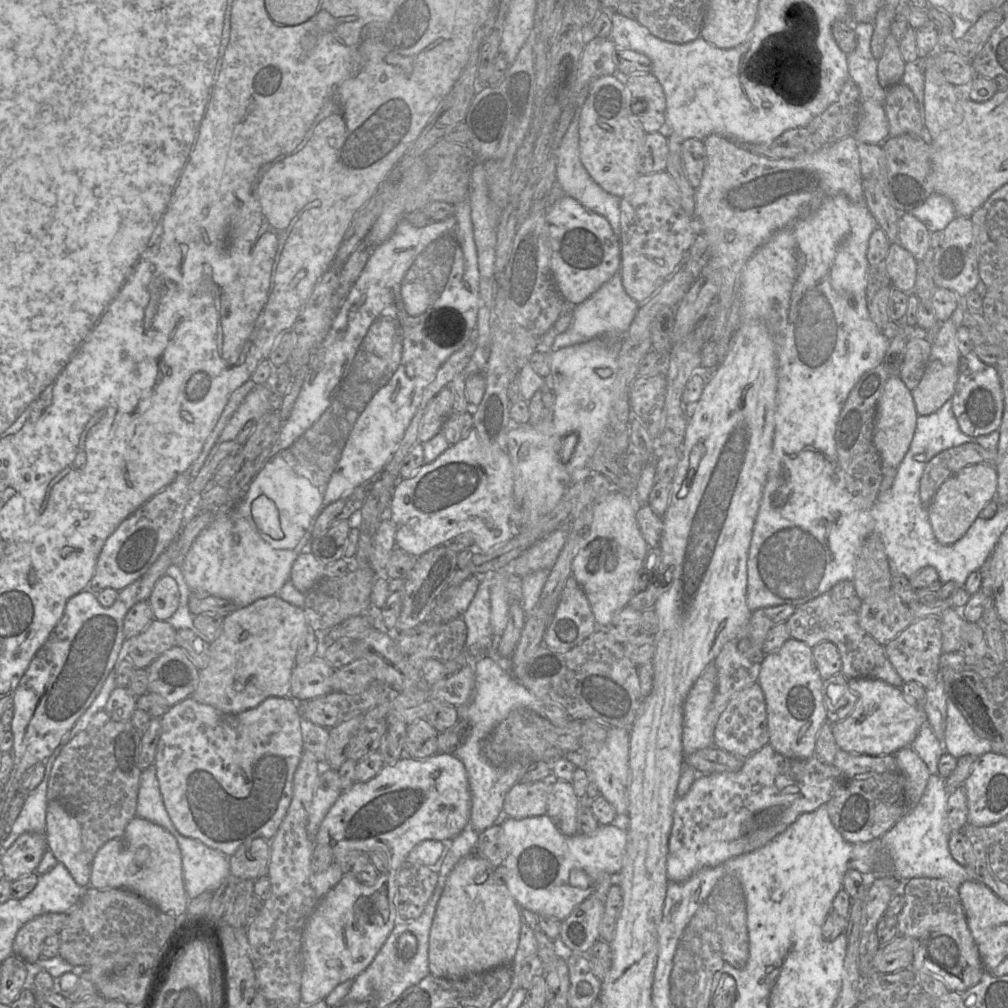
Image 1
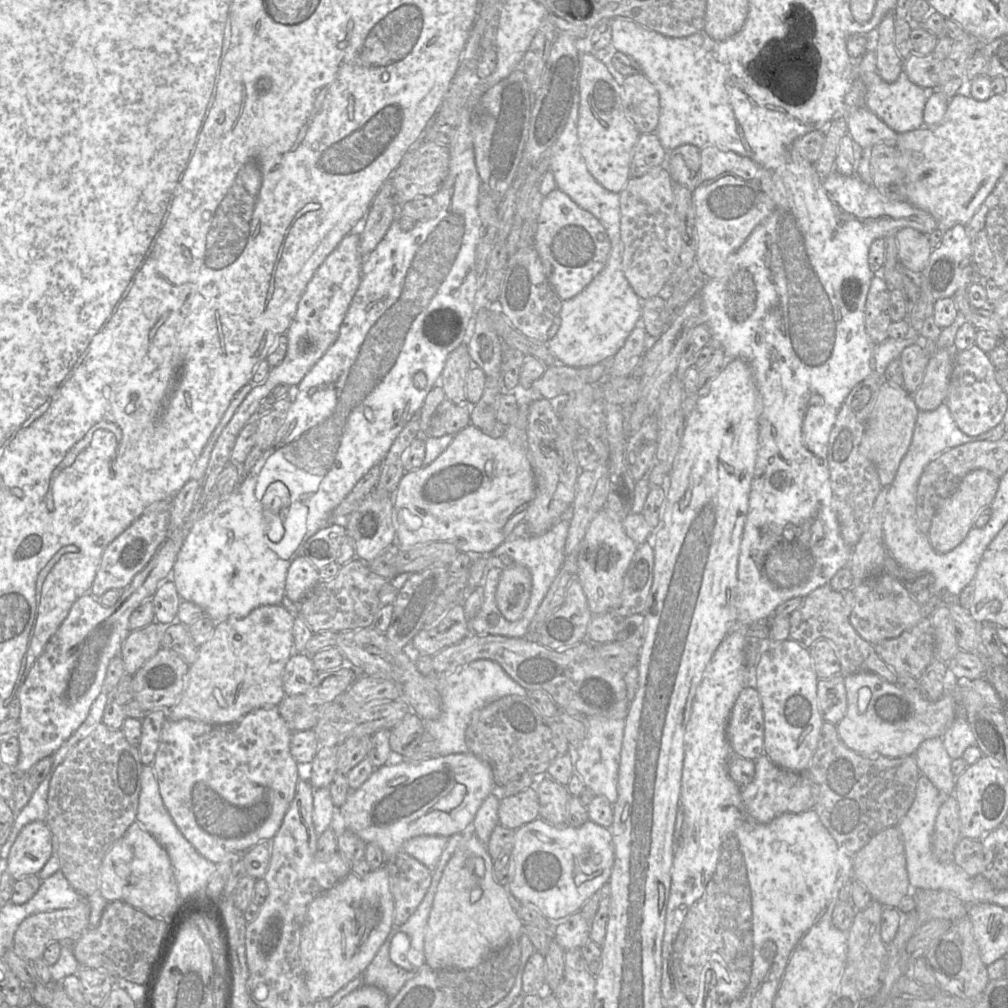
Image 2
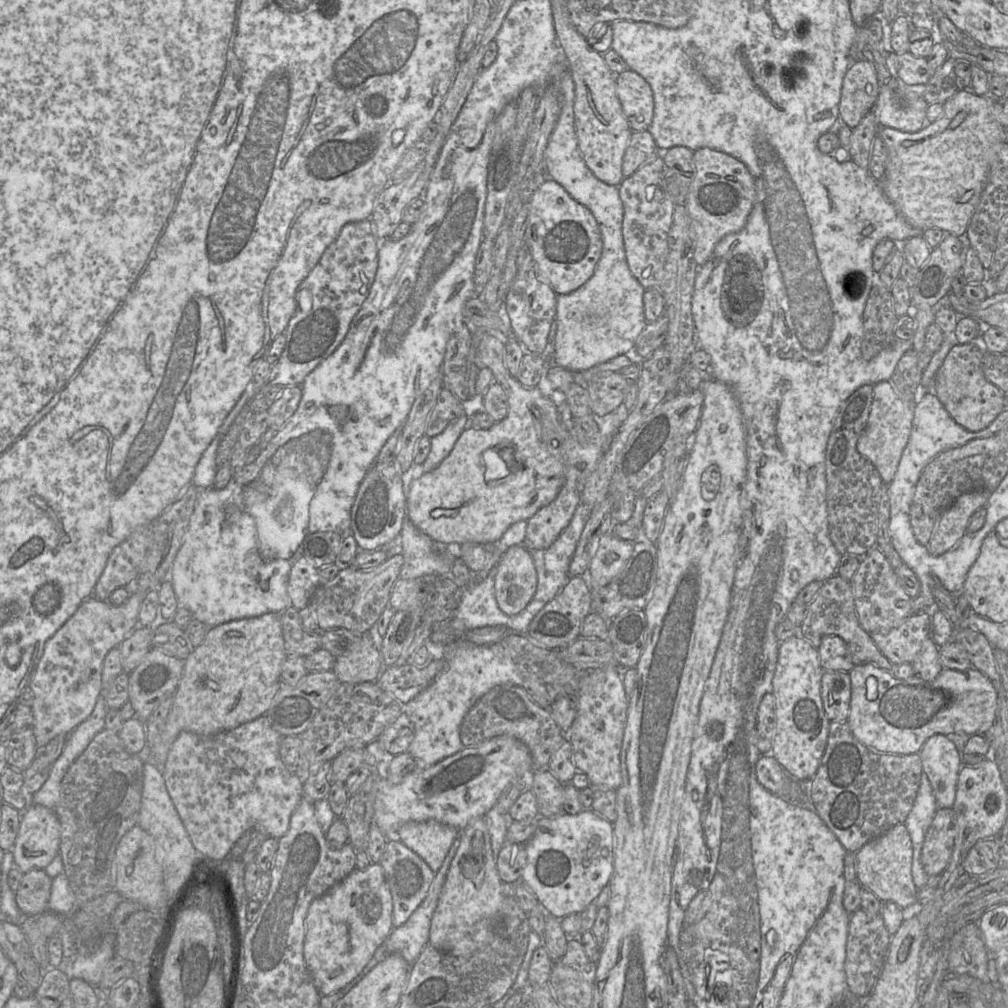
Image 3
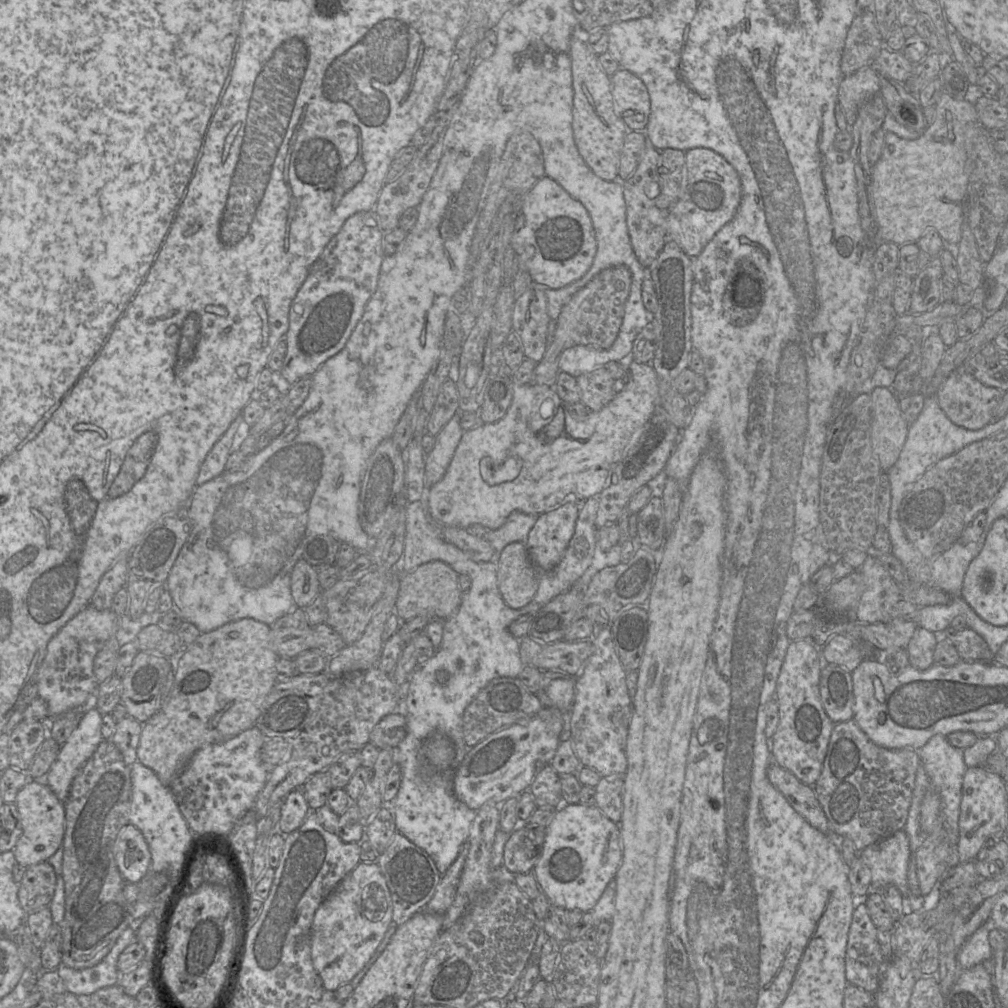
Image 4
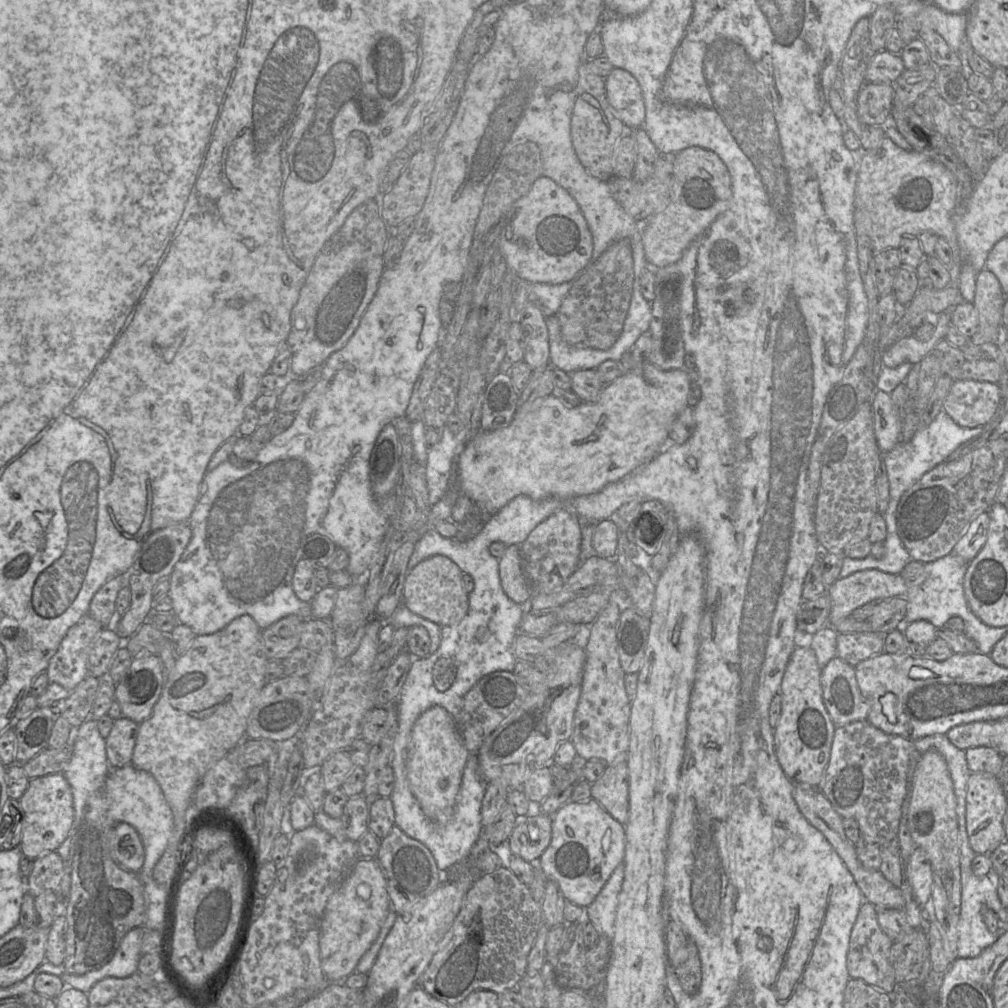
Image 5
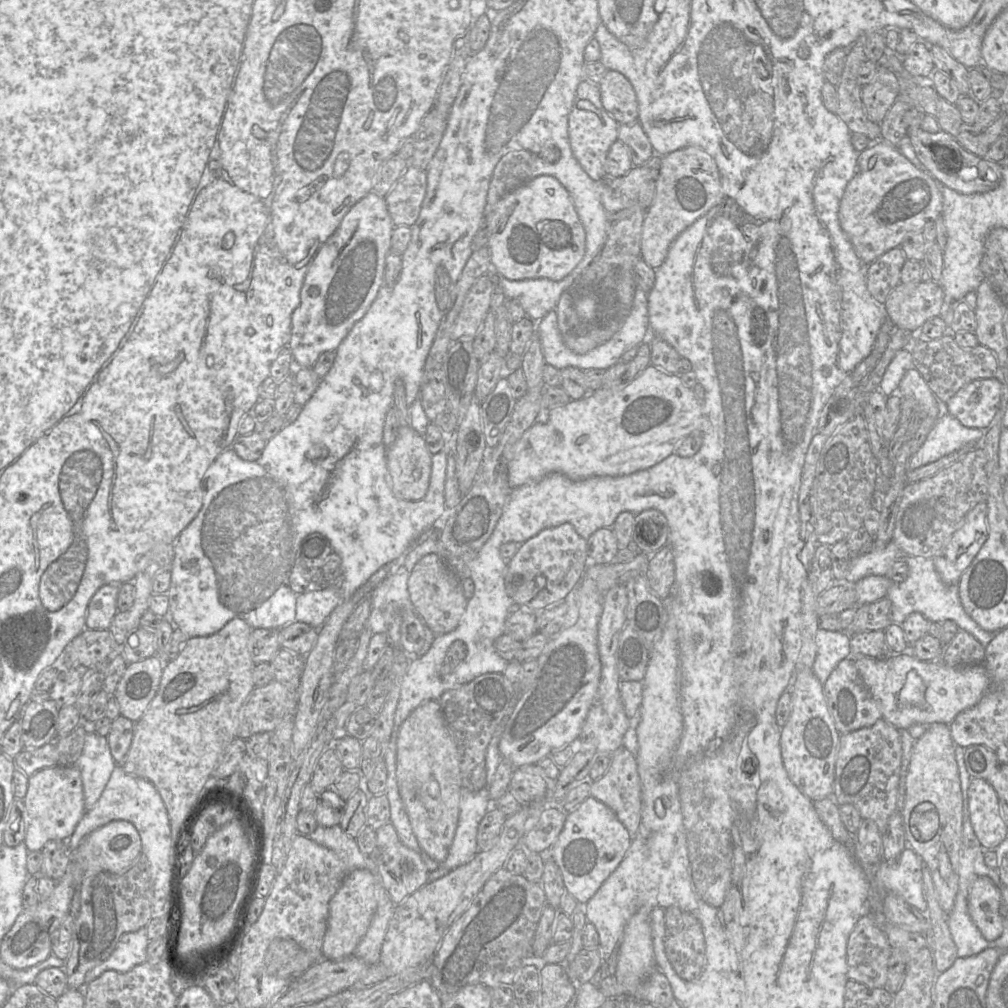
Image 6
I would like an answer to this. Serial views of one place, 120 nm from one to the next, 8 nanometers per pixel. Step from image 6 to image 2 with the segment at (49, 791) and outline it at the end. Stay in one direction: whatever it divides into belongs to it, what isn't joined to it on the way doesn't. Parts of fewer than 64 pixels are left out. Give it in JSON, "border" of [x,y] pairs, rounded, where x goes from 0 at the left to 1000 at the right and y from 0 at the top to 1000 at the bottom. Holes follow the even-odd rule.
{"border":[[[33,814],[19,825],[7,851],[7,864],[16,874],[38,867],[52,847],[53,832],[47,816]]]}

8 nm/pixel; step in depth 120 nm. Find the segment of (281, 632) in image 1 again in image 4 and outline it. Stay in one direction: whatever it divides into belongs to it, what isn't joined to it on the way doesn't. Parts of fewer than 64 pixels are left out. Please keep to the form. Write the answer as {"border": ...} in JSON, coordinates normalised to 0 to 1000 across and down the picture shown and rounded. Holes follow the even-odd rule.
{"border":[[[241,613],[199,628],[185,646],[173,654],[174,677],[166,698],[146,716],[140,717],[137,756],[152,764],[159,775],[169,782],[194,745],[207,738],[228,734],[252,721],[266,688],[275,678],[276,654],[270,637],[269,621],[261,617]]]}

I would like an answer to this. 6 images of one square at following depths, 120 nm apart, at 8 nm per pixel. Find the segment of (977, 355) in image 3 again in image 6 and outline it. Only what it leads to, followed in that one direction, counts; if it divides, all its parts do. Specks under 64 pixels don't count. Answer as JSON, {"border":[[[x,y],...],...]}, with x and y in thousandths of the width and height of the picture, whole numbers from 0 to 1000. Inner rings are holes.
{"border":[[[990,375],[967,376],[937,401],[937,409],[958,424],[977,427],[992,404],[993,395],[994,380]]]}

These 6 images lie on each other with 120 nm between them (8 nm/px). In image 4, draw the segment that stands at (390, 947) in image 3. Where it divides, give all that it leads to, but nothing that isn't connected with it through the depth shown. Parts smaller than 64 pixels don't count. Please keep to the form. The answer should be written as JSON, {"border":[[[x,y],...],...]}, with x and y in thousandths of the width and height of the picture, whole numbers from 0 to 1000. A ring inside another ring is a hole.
{"border":[[[461,834],[453,851],[440,867],[438,868],[432,886],[424,896],[421,904],[428,907],[440,908],[450,894],[456,869],[466,842],[465,834]]]}

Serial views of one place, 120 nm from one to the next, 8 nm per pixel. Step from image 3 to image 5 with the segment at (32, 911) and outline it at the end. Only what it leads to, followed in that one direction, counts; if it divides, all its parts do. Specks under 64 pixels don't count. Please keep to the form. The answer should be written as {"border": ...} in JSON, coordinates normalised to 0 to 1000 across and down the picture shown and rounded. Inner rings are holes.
{"border":[[[56,844],[47,845],[36,851],[30,868],[26,871],[26,885],[34,891],[46,883],[59,887],[63,857]]]}

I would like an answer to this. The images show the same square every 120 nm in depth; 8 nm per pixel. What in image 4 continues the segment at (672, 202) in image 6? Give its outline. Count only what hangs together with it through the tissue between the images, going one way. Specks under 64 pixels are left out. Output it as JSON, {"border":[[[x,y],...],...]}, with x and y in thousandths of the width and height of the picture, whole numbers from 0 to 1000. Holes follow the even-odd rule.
{"border":[[[701,147],[680,151],[680,187],[673,199],[661,211],[661,238],[670,239],[685,256],[691,255],[708,233],[729,213],[735,199],[735,181],[727,165],[714,153]]]}

